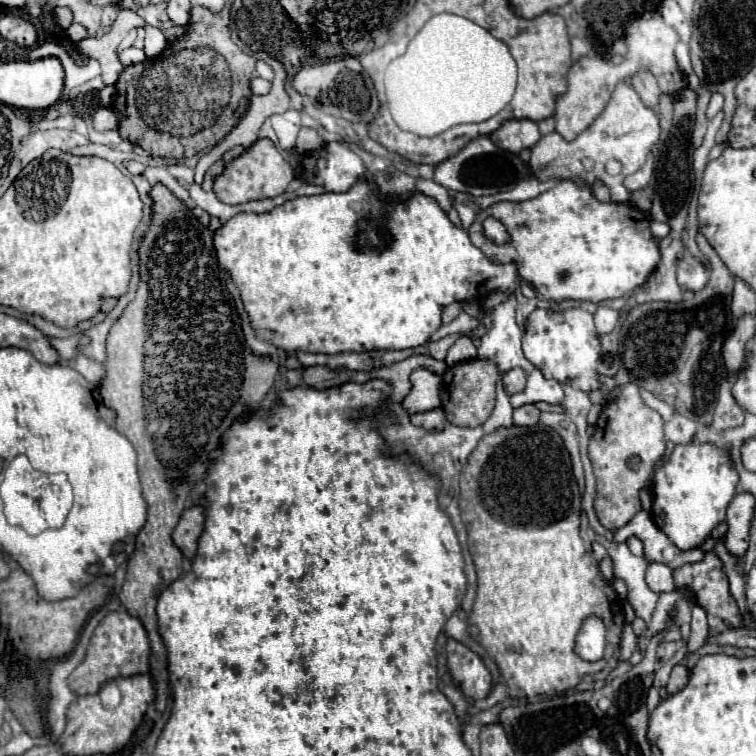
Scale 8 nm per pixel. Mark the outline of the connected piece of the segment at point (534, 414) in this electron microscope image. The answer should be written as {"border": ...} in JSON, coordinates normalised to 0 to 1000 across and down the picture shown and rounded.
{"border":[[[693,534],[680,542],[677,553],[680,553],[683,563],[706,563],[706,561],[712,561],[714,542],[706,534]]]}

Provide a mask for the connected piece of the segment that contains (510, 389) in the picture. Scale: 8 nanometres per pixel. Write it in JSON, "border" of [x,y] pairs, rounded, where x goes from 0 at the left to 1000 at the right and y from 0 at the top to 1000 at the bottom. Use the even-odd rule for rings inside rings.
{"border":[[[677,487],[677,489],[664,495],[664,505],[667,505],[667,516],[672,521],[690,519],[693,511],[696,511],[696,492],[688,489],[688,487]]]}

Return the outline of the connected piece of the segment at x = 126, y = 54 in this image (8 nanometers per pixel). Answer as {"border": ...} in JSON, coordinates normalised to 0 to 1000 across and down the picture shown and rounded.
{"border":[[[169,63],[169,66],[161,66],[161,69],[156,71],[156,77],[159,77],[159,82],[161,82],[164,87],[175,87],[175,85],[188,85],[188,82],[193,79],[193,71],[190,71],[190,66]]]}

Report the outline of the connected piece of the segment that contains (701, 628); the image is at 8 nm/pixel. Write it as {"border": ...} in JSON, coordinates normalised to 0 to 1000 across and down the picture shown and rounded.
{"border":[[[907,780],[907,783],[910,783],[910,788],[913,788],[915,796],[918,796],[918,802],[915,802],[915,839],[913,839],[913,844],[910,844],[910,860],[918,862],[918,860],[923,860],[923,857],[934,849],[934,844],[937,844],[937,817],[934,817],[934,807],[918,794],[915,783],[913,783],[913,780]]]}

